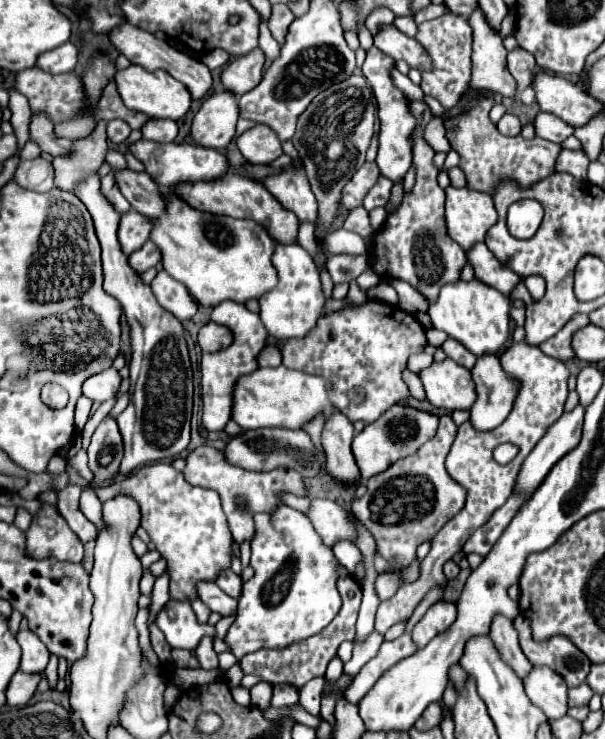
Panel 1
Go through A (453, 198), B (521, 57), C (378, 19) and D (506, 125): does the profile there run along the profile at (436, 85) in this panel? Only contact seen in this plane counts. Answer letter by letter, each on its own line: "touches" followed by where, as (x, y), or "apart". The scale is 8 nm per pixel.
A: apart
B: apart
C: apart
D: apart

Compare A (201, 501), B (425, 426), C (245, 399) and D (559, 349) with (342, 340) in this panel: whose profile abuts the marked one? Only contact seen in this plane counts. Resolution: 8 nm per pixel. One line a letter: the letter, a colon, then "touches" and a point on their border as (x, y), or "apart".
A: apart
B: touches (383, 412)
C: touches (314, 375)
D: apart

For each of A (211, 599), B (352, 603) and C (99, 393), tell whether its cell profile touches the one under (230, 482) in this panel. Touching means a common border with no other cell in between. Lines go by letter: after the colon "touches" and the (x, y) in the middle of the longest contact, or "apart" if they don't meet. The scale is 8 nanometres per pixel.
A: apart
B: apart
C: apart

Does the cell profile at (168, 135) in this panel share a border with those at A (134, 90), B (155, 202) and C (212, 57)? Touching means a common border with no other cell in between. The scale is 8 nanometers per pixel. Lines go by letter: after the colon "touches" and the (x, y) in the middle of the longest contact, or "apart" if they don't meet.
A: touches (164, 117)
B: apart
C: apart

